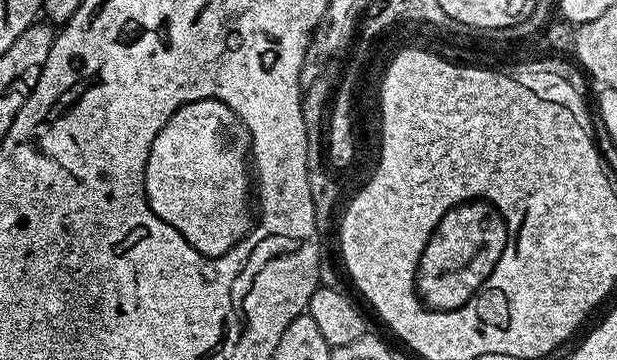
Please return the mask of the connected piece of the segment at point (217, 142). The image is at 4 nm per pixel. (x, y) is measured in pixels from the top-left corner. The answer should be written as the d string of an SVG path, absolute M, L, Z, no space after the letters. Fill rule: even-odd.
M217 101L184 104L167 121L164 129L160 129L156 141L152 141L150 166L146 169L146 193L150 197L150 208L157 211L159 217L168 225L172 225L172 229L179 231L184 237L184 241L188 241L188 245L192 245L192 249L196 249L201 255L209 255L211 259L219 259L224 251L231 251L233 247L240 245L240 241L244 241L244 237L250 232L252 226L252 179L248 174L249 146L250 135L243 128L242 120L234 114L232 108Z

